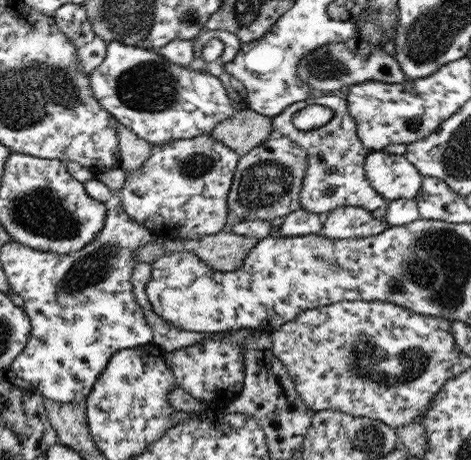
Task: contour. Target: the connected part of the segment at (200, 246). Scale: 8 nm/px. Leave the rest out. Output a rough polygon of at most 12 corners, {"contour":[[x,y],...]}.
{"contour":[[228,230],[189,243],[214,270],[243,266],[259,238]]}

